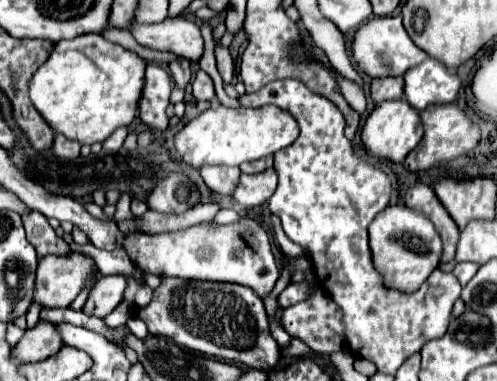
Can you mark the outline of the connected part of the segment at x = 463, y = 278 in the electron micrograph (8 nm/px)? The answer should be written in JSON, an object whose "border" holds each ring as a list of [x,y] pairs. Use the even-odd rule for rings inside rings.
{"border":[[[456,262],[452,274],[454,274],[454,276],[458,278],[458,282],[464,286],[464,284],[468,284],[470,278],[478,272],[478,268],[480,268],[480,264],[474,264],[474,262]]]}

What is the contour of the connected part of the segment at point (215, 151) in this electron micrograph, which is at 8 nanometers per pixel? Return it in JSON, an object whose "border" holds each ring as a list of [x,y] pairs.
{"border":[[[222,104],[210,106],[192,122],[188,122],[180,132],[174,136],[174,148],[184,164],[194,170],[200,170],[208,164],[224,164],[224,166],[240,166],[242,162],[260,160],[270,156],[298,138],[298,124],[296,120],[276,108],[226,108]]]}

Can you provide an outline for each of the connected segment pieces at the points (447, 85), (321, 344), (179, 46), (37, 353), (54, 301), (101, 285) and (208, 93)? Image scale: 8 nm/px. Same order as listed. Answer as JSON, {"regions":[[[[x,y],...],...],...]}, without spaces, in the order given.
{"regions":[[[[426,58],[420,66],[408,70],[404,82],[404,98],[418,110],[424,110],[434,102],[454,102],[462,88],[456,70],[446,68],[436,58]]],[[[322,288],[316,290],[314,296],[306,298],[304,302],[296,304],[296,306],[288,306],[286,310],[282,310],[280,322],[284,326],[284,330],[292,336],[302,340],[304,344],[308,344],[314,352],[318,354],[330,354],[336,350],[344,350],[344,340],[342,340],[342,322],[340,322],[340,310],[338,306],[324,294]]],[[[166,18],[158,24],[132,24],[130,26],[132,36],[140,46],[172,52],[178,56],[184,56],[192,62],[198,62],[204,52],[204,40],[200,36],[200,28],[184,18]]],[[[38,320],[38,324],[32,330],[26,330],[22,340],[12,348],[12,354],[16,362],[40,362],[50,356],[54,356],[64,346],[60,332],[52,322]]],[[[48,254],[38,262],[34,302],[48,308],[66,308],[92,278],[96,278],[96,266],[90,254]]],[[[100,276],[96,286],[84,304],[84,312],[90,316],[106,318],[122,300],[128,280],[124,276]]],[[[198,72],[196,78],[194,78],[194,84],[192,84],[192,92],[194,92],[194,98],[196,100],[214,100],[216,94],[214,94],[214,84],[212,84],[212,78],[206,74],[206,72]]]]}

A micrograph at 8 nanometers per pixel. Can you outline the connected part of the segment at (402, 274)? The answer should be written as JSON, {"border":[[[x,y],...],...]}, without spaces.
{"border":[[[394,204],[384,208],[370,224],[368,234],[370,234],[370,250],[374,256],[372,258],[374,266],[384,276],[386,286],[392,286],[394,290],[404,290],[404,292],[418,290],[420,284],[440,264],[440,256],[442,256],[440,234],[436,232],[428,216],[404,204]]]}

